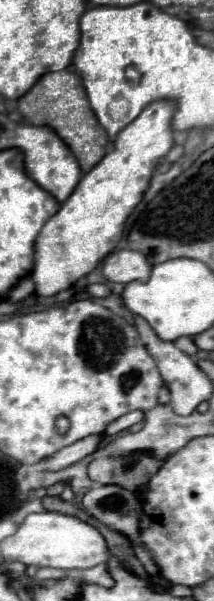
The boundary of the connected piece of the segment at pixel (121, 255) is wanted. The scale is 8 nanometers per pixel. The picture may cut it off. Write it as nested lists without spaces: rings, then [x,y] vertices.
[[[116,250],[104,260],[104,276],[110,282],[134,282],[148,280],[152,272],[152,264],[138,250]]]

